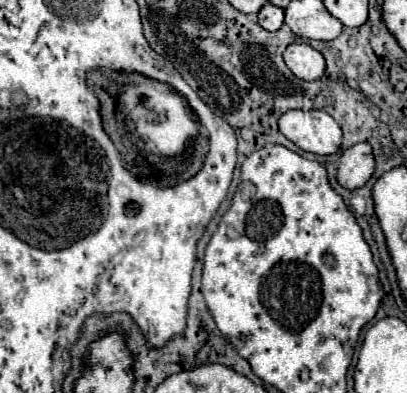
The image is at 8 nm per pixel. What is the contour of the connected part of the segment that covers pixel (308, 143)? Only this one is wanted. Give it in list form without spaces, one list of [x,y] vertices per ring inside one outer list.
[[[289,110],[279,118],[279,130],[301,150],[329,156],[341,146],[343,132],[325,110]]]

